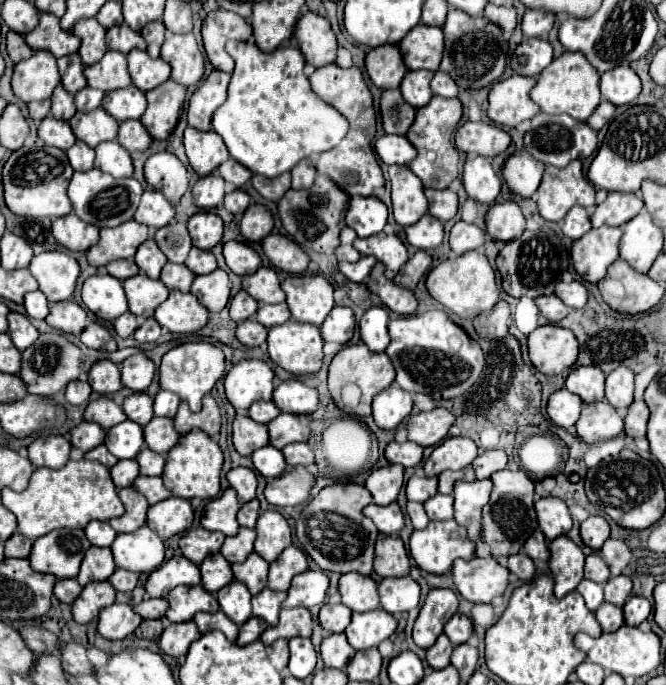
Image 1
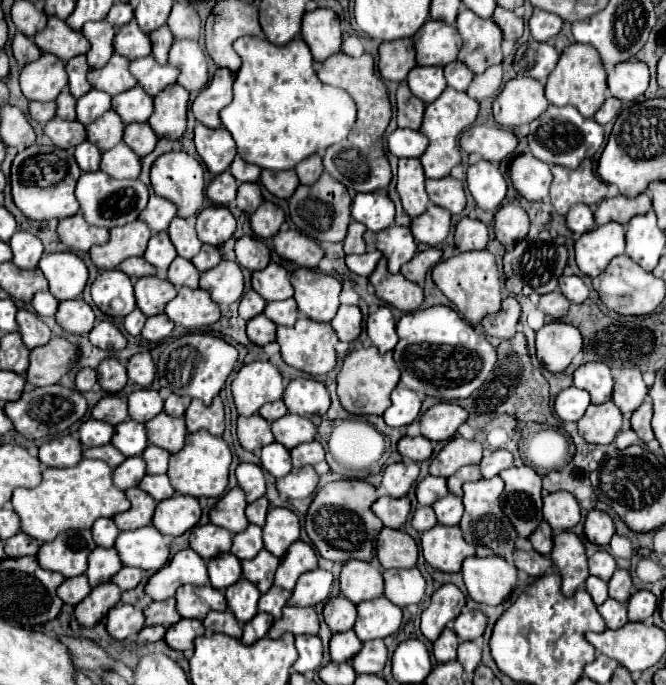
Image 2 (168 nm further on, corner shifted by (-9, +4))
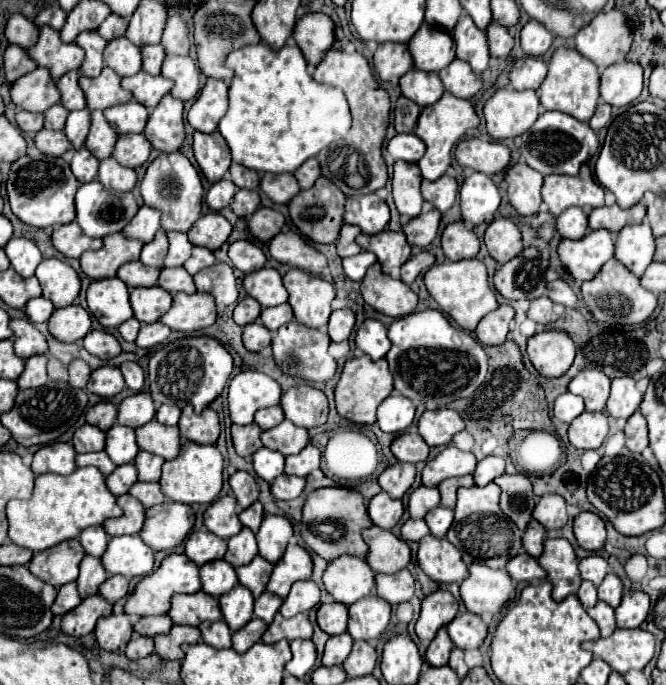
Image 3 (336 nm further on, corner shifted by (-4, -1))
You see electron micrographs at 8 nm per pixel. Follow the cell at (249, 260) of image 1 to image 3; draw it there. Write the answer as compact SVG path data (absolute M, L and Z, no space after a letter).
M235 241L229 245L229 259L239 271L253 273L265 265L265 253L251 241Z

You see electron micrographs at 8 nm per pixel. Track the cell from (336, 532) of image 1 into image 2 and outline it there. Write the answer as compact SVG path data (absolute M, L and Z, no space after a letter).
M338 480L320 488L306 514L306 534L322 558L346 564L350 558L372 562L376 556L376 538L384 528L382 520L370 510L378 492L364 480Z

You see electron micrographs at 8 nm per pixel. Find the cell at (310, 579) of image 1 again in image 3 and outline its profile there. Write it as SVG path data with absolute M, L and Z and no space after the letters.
M311 579L297 581L297 583L293 583L289 595L285 597L279 613L283 617L293 617L297 613L307 613L309 609L313 609L319 603L319 595L321 595L321 591Z

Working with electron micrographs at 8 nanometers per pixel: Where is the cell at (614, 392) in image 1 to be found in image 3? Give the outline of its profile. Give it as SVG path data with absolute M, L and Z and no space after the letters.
M629 375L613 379L611 381L611 395L607 401L607 413L615 419L619 419L619 417L629 419L637 411L641 399L643 399L643 393L637 391L635 381Z

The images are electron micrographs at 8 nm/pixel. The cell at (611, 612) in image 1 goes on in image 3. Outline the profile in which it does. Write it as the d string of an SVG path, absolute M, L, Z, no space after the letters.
M599 601L595 607L589 609L589 615L591 615L591 617L595 619L595 623L599 625L601 637L609 637L609 635L617 629L617 625L615 625L615 611L613 611L607 603Z

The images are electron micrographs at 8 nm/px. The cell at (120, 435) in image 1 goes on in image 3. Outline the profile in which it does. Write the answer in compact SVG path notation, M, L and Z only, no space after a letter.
M113 425L107 431L107 441L105 441L105 453L113 459L115 465L125 465L135 459L139 453L139 447L135 443L135 431L123 425Z

